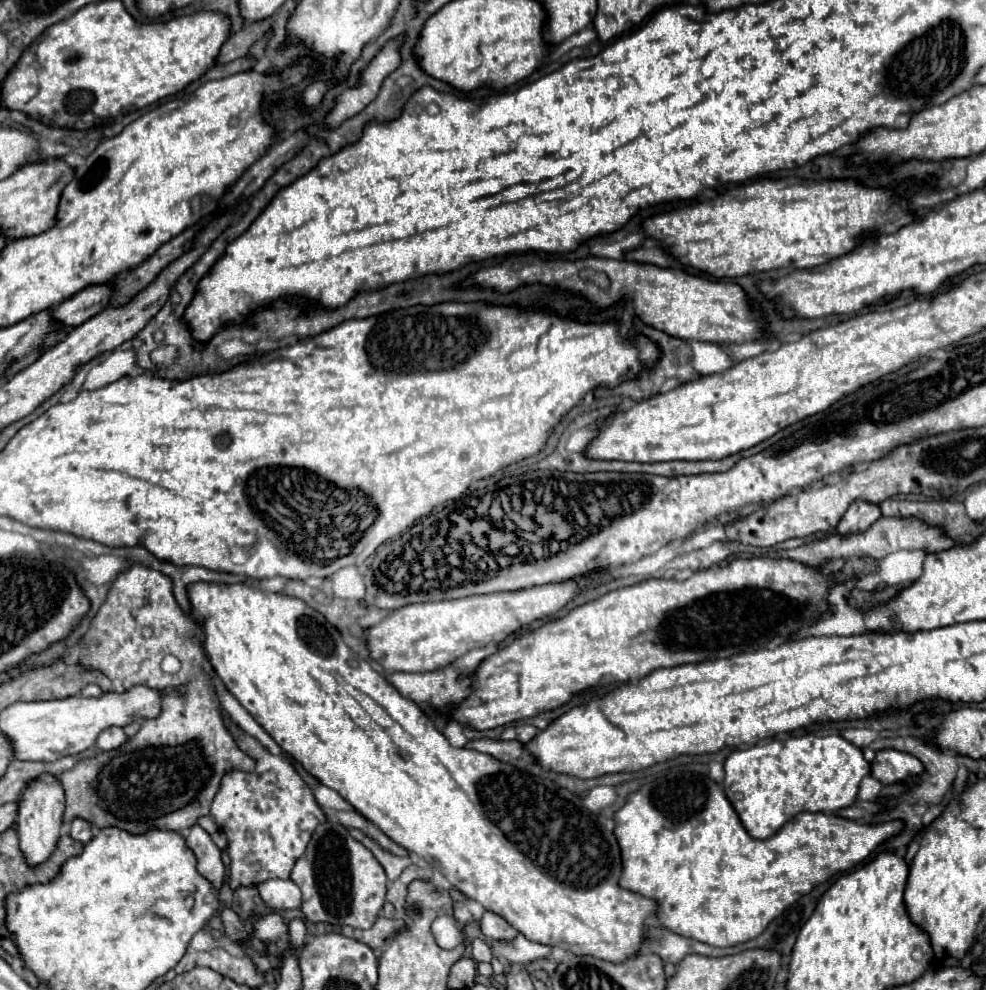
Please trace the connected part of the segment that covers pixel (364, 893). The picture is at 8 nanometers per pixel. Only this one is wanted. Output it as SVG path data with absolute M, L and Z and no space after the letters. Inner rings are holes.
M329 820L325 824L321 824L307 846L307 852L297 860L293 872L291 872L291 880L301 888L303 892L303 914L305 920L309 922L329 922L335 926L353 926L353 928L371 928L385 904L385 890L387 890L387 878L385 878L385 870L381 870L381 864L373 858L373 854L369 850L365 850L365 846L361 846L361 842L353 840L347 832L347 828L343 828L339 822Z

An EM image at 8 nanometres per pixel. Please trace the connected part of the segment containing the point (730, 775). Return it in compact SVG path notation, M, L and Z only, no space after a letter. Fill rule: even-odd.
M811 734L791 736L787 740L771 740L761 742L745 750L735 750L725 760L725 780L723 790L727 800L733 804L735 812L739 814L741 824L745 830L757 838L765 840L773 836L787 820L791 820L799 812L827 812L837 814L841 808L851 806L857 800L859 782L869 774L869 762L863 758L863 752L847 742L841 736L825 736L815 738Z

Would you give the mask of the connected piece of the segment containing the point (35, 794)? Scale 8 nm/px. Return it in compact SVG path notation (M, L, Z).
M39 774L37 778L29 780L19 796L19 808L17 808L17 834L21 842L21 850L31 866L37 866L49 858L53 852L53 846L57 846L57 838L63 826L63 810L65 810L65 796L61 780L53 774Z

